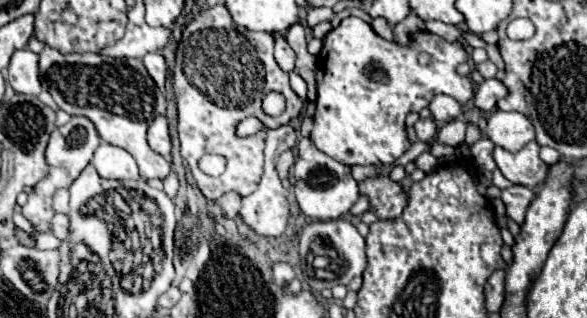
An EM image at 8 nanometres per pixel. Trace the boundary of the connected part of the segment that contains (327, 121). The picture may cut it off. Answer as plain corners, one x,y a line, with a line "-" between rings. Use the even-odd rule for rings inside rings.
346,18
338,28
330,30
324,38
322,52
316,60
316,82
318,82
318,98
314,112
314,128
310,132
310,140
318,150
332,156
334,160
354,166
390,166
396,158
400,158
408,148
410,140
406,136
404,118
408,112
420,112
426,108
434,96
446,94
466,104
474,94
474,84
470,78
458,74
458,64
466,62
466,50
460,44
450,44
430,32
418,32
410,38
408,46
400,46
396,42
382,40
370,24
360,18
-
422,52
430,54
430,64
422,66
418,56

